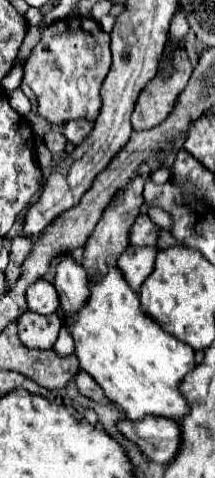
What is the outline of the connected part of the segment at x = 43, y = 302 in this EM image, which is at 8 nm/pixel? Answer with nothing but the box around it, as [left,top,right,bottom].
[26,279,60,315]

